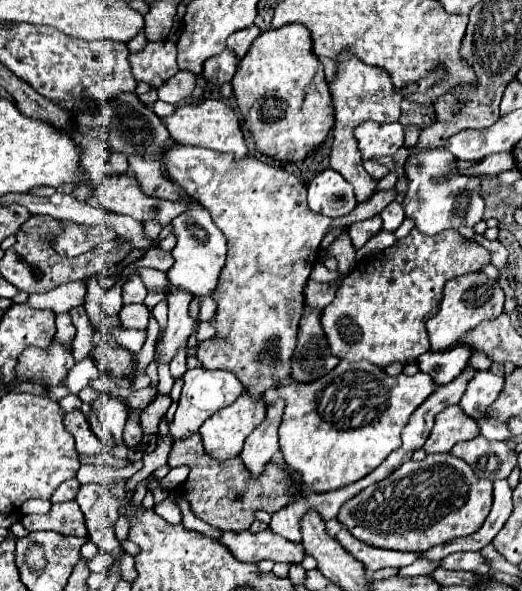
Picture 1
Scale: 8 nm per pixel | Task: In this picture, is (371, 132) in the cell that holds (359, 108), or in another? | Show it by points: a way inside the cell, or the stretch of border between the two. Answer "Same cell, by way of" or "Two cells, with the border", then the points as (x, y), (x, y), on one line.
Two cells, with the border (364, 161), (358, 147), (357, 137), (355, 136), (357, 126), (368, 121), (378, 122), (379, 124), (390, 124), (399, 121)

